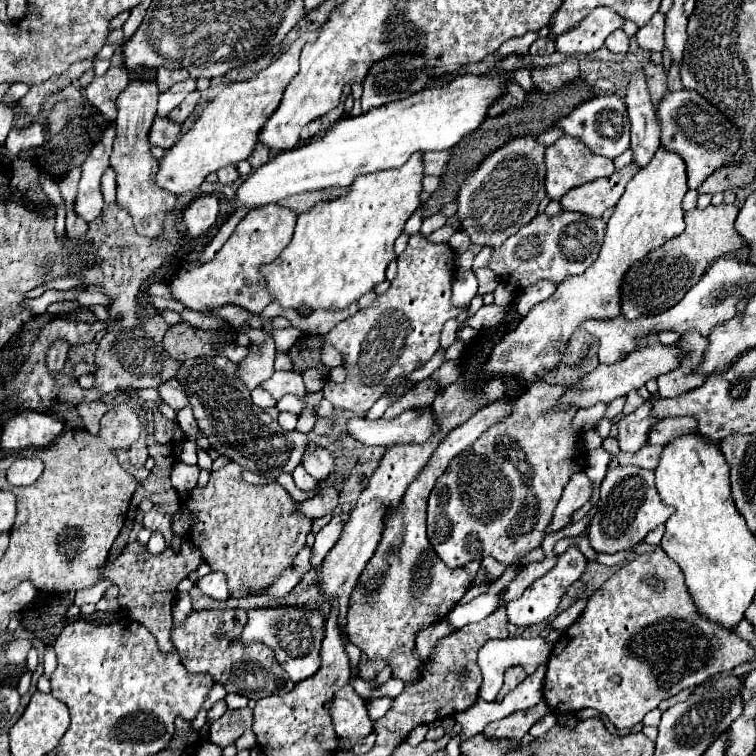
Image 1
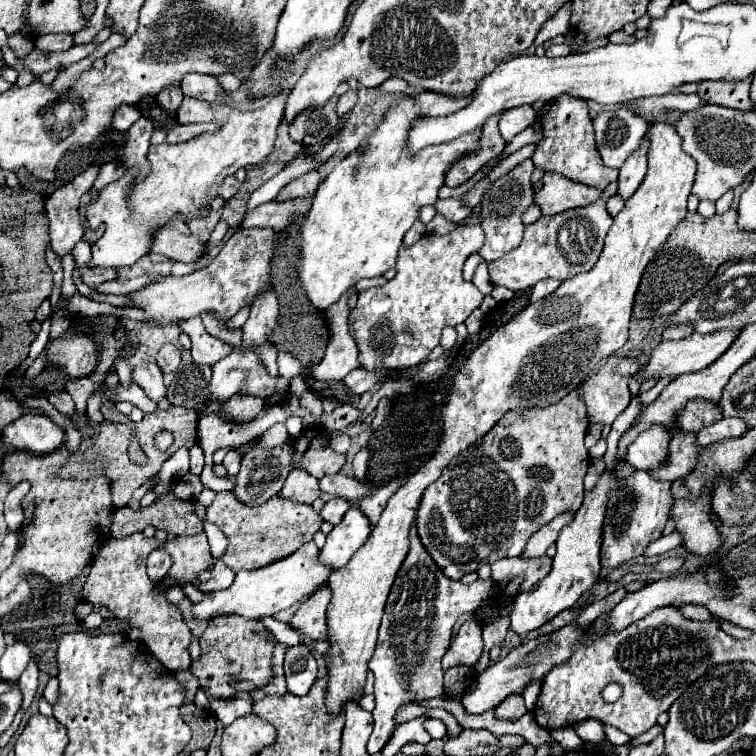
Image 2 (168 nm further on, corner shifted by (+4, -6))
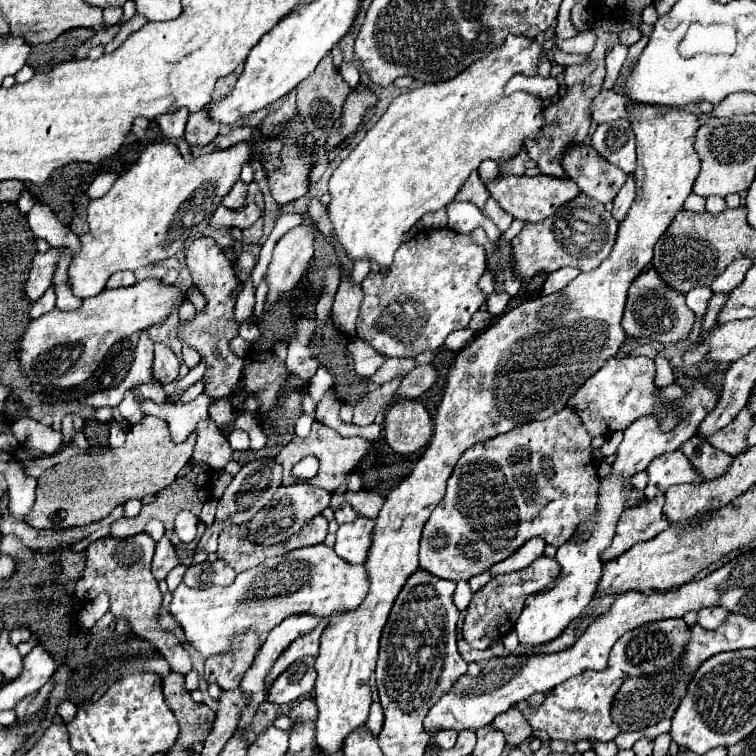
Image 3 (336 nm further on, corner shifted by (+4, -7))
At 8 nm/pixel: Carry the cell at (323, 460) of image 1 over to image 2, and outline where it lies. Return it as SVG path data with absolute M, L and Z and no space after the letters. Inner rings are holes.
M343 473L321 477L319 479L319 489L323 493L331 493L331 495L343 497L347 501L359 501L367 495L367 489L359 481L355 481L351 477L345 477Z

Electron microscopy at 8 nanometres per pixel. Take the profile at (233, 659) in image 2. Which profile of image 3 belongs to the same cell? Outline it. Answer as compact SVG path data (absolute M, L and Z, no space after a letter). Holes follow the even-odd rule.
M247 632L241 642L237 640L237 644L233 644L231 652L205 660L205 680L219 684L223 690L239 688L241 678L251 668L259 646L261 638L255 632Z

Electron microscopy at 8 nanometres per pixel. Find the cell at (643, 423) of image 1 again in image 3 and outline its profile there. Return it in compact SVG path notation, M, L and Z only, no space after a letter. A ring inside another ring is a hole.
M681 450L667 452L665 456L653 460L653 464L649 464L647 468L647 474L649 474L649 484L645 488L645 496L649 500L653 500L661 492L667 492L669 486L697 484L705 480Z

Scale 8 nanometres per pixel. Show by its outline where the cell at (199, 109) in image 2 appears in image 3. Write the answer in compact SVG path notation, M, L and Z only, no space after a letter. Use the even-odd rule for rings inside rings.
M205 108L201 112L189 114L185 140L189 146L207 146L219 136L219 124L213 124L213 120L205 120Z

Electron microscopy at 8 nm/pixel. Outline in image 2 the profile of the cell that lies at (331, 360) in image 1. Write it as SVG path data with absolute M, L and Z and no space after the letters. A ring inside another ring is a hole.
M349 289L333 307L329 307L331 319L331 341L327 345L327 351L321 359L321 363L315 367L315 377L325 381L341 381L349 371L357 369L357 345L353 343L353 337L347 331L347 317L349 317L349 305L347 297L355 293L355 289Z

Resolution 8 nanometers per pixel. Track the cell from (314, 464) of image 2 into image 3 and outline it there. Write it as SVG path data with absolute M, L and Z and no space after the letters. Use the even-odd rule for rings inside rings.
M313 422L313 428L311 428L311 434L307 438L299 438L295 436L277 456L275 460L283 466L283 486L291 486L295 482L295 478L291 476L291 468L305 456L315 456L319 458L321 466L319 466L319 474L309 480L311 484L319 486L319 488L325 488L329 492L337 492L343 488L349 472L359 464L359 460L371 450L371 442L365 440L365 438L343 438L339 432L335 432L333 428L327 428L325 424L321 422Z

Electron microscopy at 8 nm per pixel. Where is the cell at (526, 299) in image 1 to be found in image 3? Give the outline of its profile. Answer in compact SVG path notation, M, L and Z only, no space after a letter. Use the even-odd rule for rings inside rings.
M561 268L561 270L551 272L551 274L547 276L545 284L543 284L543 294L547 296L547 294L553 294L553 292L565 288L565 286L567 286L573 278L577 278L579 274L581 274L579 268Z

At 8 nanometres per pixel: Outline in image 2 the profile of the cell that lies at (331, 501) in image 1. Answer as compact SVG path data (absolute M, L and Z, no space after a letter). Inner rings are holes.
M333 497L333 499L327 499L323 509L319 511L321 519L335 525L341 521L341 517L345 515L345 511L349 509L349 501L347 499L341 499L341 497Z

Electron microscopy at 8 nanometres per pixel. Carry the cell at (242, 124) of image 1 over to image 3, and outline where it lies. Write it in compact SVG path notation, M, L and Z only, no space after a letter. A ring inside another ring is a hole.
M151 144L141 158L121 174L111 190L87 206L89 232L79 236L81 250L73 256L67 282L77 298L97 296L111 272L117 272L117 256L125 256L125 240L133 236L133 266L119 266L119 270L137 270L175 256L185 250L187 240L201 234L217 210L221 198L239 180L241 166L249 162L251 144L237 144L205 156L195 156L187 162L179 150L169 144Z

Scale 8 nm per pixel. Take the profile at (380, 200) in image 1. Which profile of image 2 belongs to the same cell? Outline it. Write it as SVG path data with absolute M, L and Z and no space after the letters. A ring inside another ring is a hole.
M431 91L399 99L389 107L383 123L361 143L363 155L361 163L357 163L357 173L349 173L349 159L345 159L319 185L313 205L299 227L299 257L295 267L307 299L319 311L327 311L359 279L379 277L395 267L403 235L415 223L419 209L437 201L437 191L445 181L443 175L449 163L467 151L475 151L481 137L481 131L477 131L407 155L405 133L409 131L409 123L421 115L439 117L459 111L467 101L469 97L449 99Z

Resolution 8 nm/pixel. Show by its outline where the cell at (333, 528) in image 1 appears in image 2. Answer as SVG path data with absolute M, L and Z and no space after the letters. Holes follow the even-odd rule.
M351 507L341 523L337 523L327 535L327 543L319 551L317 559L331 569L341 569L349 563L361 543L365 543L369 533L371 529L365 515L357 507Z

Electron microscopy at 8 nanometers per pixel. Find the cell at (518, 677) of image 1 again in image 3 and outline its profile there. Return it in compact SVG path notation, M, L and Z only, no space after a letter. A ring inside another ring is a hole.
M513 706L509 708L509 712L503 712L501 716L497 716L497 720L493 720L493 728L505 734L505 744L507 746L519 746L521 742L525 742L533 728L529 726L529 722L525 720L525 716Z

